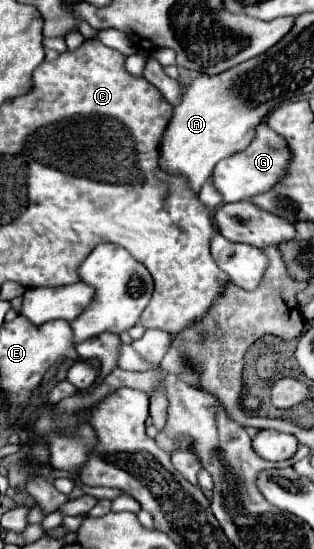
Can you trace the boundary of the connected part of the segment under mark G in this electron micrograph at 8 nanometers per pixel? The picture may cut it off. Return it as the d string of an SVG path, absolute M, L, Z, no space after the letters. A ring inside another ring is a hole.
M261 123L255 139L243 153L223 159L219 161L219 165L215 165L213 183L223 195L225 203L245 201L245 199L251 199L255 195L261 195L273 189L287 175L289 161L291 161L291 149L287 147L287 141L279 133L275 133L267 123Z

